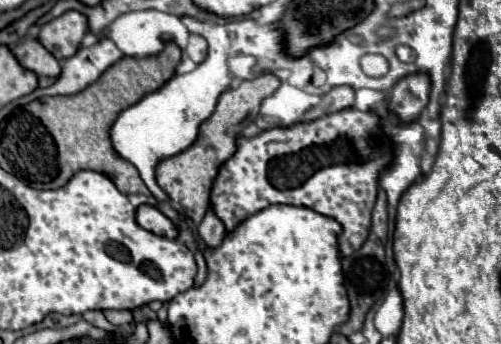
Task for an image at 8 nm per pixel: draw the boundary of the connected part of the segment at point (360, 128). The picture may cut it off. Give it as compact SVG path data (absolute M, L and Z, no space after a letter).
M344 108L342 112L326 114L312 122L298 122L292 126L272 126L258 132L252 138L238 136L236 154L226 160L212 184L210 208L232 232L248 216L264 210L272 202L312 208L318 214L330 216L342 224L342 234L338 236L340 258L356 252L370 232L370 214L376 202L376 188L382 172L394 162L394 144L380 130L380 118L374 112L360 112L356 108Z

